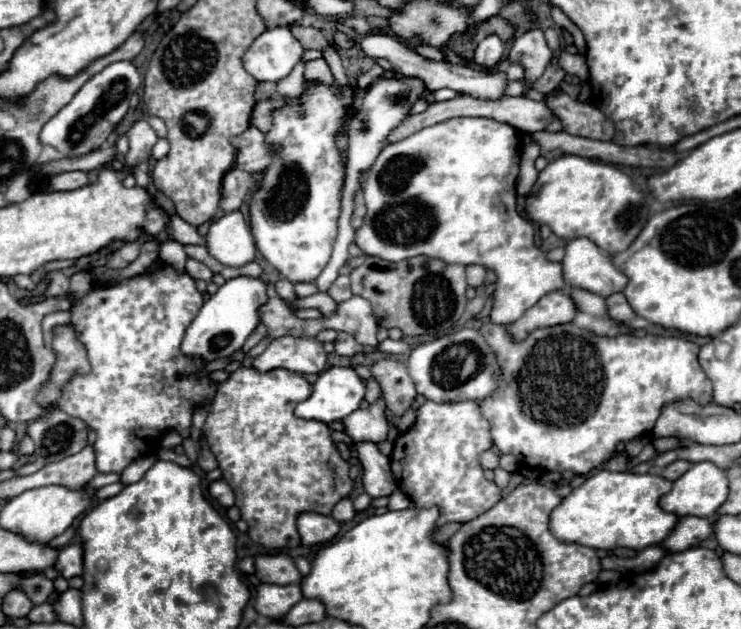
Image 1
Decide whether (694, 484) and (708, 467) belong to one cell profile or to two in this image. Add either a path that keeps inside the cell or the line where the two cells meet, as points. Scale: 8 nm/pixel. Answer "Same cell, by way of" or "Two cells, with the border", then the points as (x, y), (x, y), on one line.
Same cell, by way of (697, 474)

